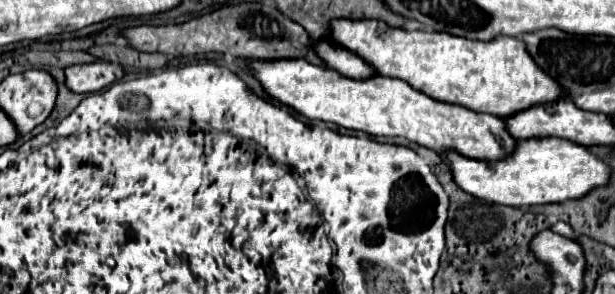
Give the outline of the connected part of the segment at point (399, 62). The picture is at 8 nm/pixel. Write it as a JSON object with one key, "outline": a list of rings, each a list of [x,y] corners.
{"outline":[[[333,18],[329,22],[331,40],[347,48],[381,76],[401,78],[413,88],[441,102],[467,106],[475,112],[493,116],[511,116],[533,104],[545,104],[561,98],[561,88],[553,78],[531,60],[519,38],[499,36],[489,42],[449,36],[447,32],[403,30],[387,26],[381,20]]]}

